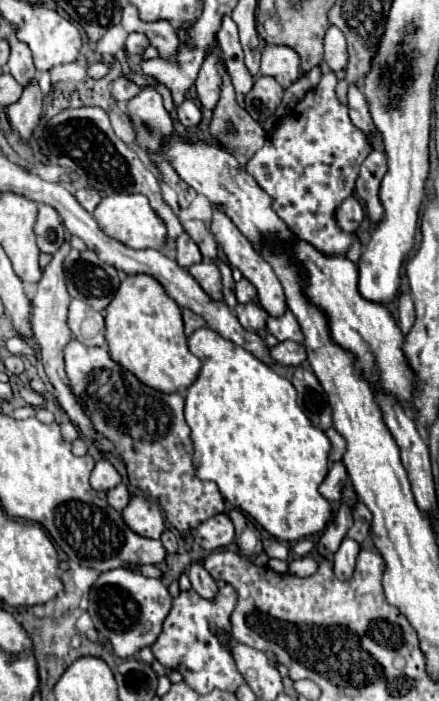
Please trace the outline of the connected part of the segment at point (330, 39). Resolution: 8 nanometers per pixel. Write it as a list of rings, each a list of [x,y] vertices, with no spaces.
[[[329,26],[325,34],[323,60],[333,72],[341,72],[347,66],[347,42],[337,26]]]

